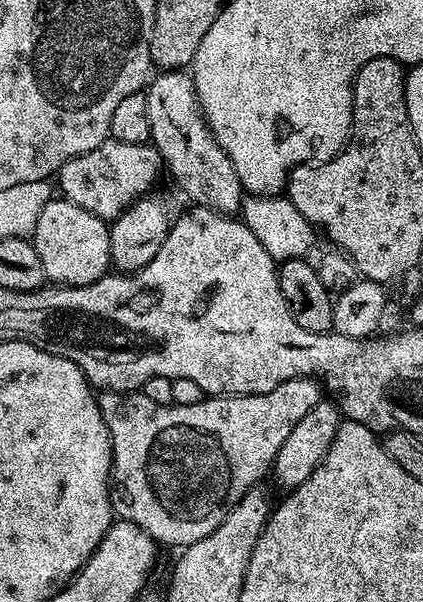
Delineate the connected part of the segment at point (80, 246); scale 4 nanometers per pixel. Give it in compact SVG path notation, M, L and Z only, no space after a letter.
M50 200L38 216L30 241L42 260L44 277L62 286L85 286L109 273L112 257L105 219L95 218L67 200Z

